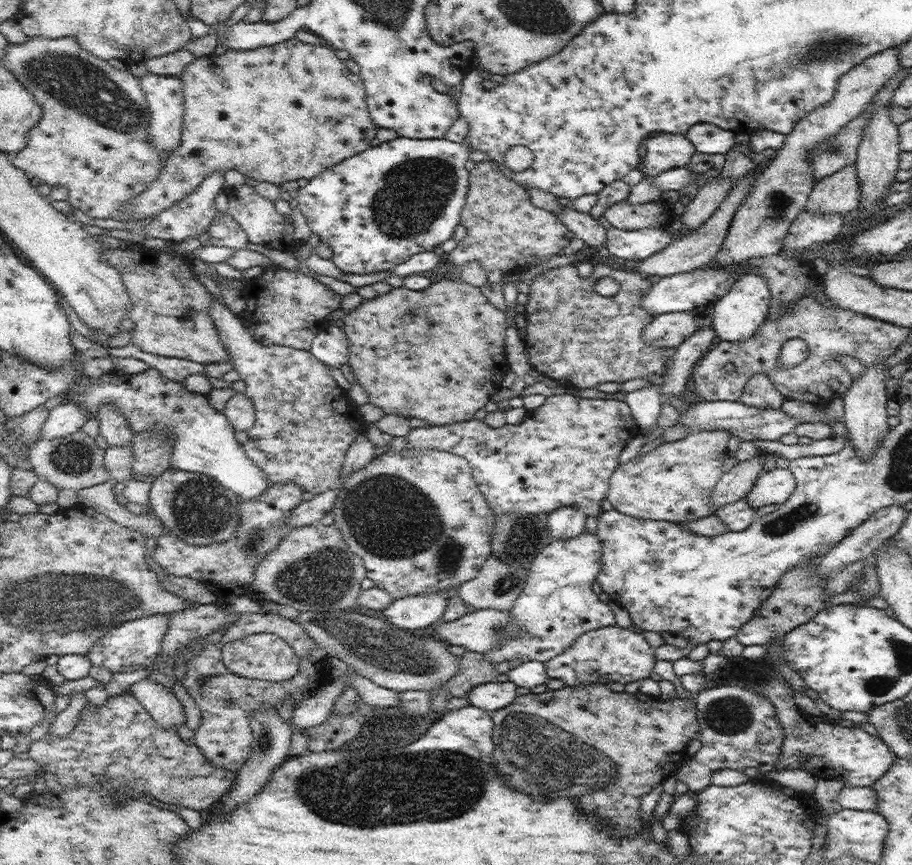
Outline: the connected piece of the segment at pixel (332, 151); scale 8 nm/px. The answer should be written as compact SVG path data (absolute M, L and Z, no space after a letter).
M289 38L285 42L253 50L227 50L221 56L211 54L195 58L185 66L179 78L183 80L185 96L181 146L169 154L163 174L155 184L151 184L147 194L139 194L139 198L127 206L127 222L143 222L163 214L167 208L197 190L197 186L213 172L223 176L227 170L235 170L241 176L251 176L255 182L275 186L297 182L301 178L311 180L345 158L369 150L369 140L373 140L377 132L367 110L361 76L351 74L345 68L345 62L335 56L333 48L311 46Z

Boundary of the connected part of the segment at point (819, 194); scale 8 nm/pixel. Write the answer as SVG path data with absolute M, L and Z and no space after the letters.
M855 164L821 178L813 184L805 204L805 212L813 216L847 216L859 208L859 184Z

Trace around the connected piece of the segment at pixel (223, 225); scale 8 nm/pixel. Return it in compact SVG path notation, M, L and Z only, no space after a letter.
M225 212L219 214L219 218L213 220L213 224L207 228L207 234L211 238L211 246L227 246L233 252L247 248L247 236L241 226L237 226Z

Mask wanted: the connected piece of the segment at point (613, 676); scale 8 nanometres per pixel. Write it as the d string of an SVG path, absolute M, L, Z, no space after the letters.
M605 626L599 630L589 630L581 634L573 646L563 654L553 656L545 662L545 674L549 680L561 680L565 686L585 686L585 684L631 684L649 678L655 668L655 648L651 648L643 634L631 632L619 626Z

